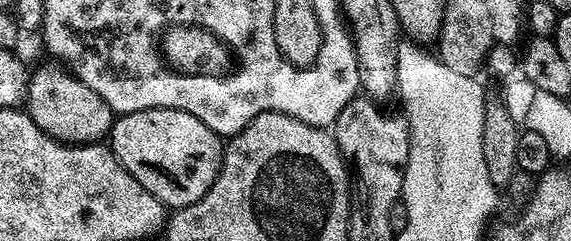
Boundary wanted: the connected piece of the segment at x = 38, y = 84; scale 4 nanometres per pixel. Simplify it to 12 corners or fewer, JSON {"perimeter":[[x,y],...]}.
{"perimeter":[[55,59],[30,70],[25,112],[65,145],[94,145],[116,119]]}

